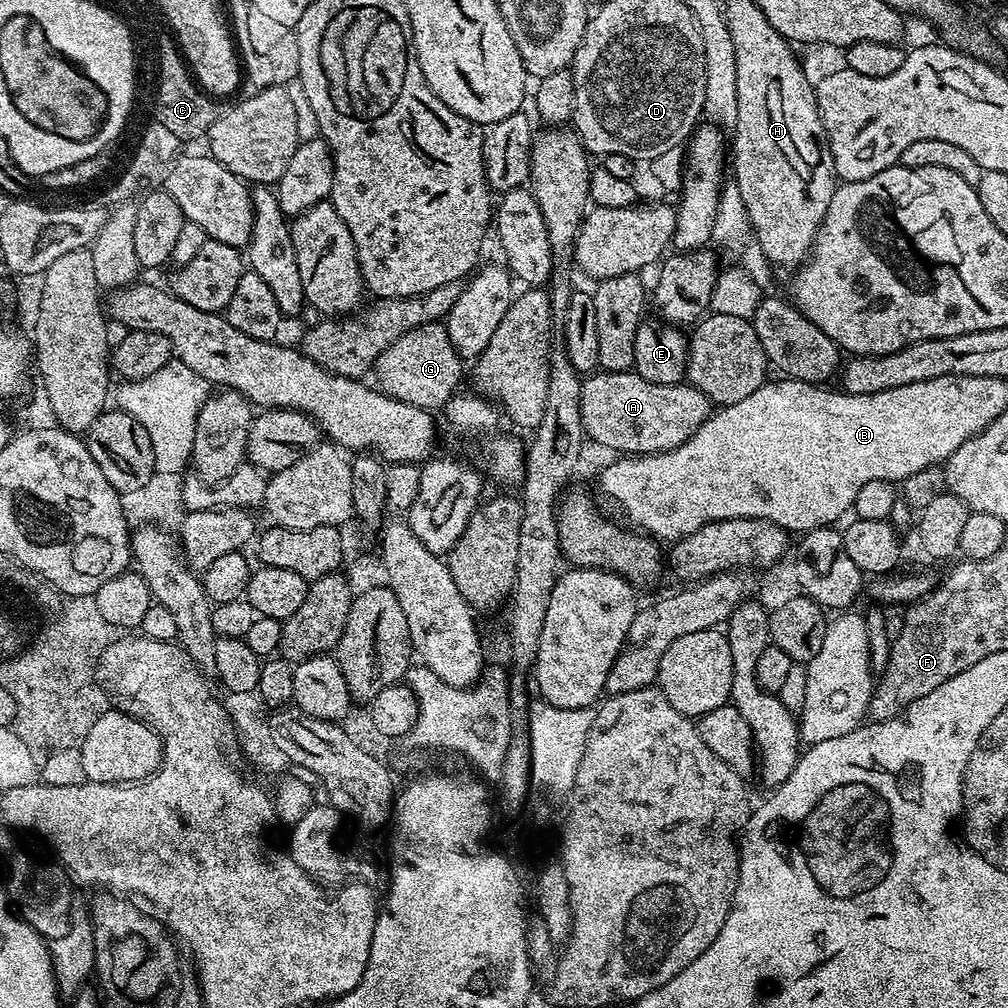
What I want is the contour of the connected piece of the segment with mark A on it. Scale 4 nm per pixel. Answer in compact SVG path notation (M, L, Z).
M597 370L585 375L581 383L581 424L589 441L601 444L616 452L612 454L651 454L653 452L672 452L682 442L686 442L712 415L714 405L702 390L693 384L659 384L642 378L635 370L627 372L605 372Z

